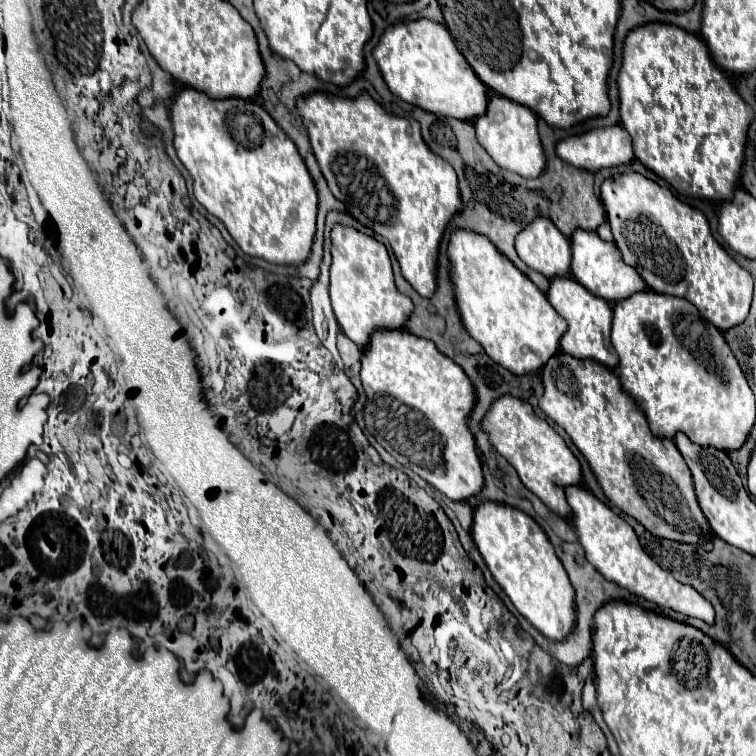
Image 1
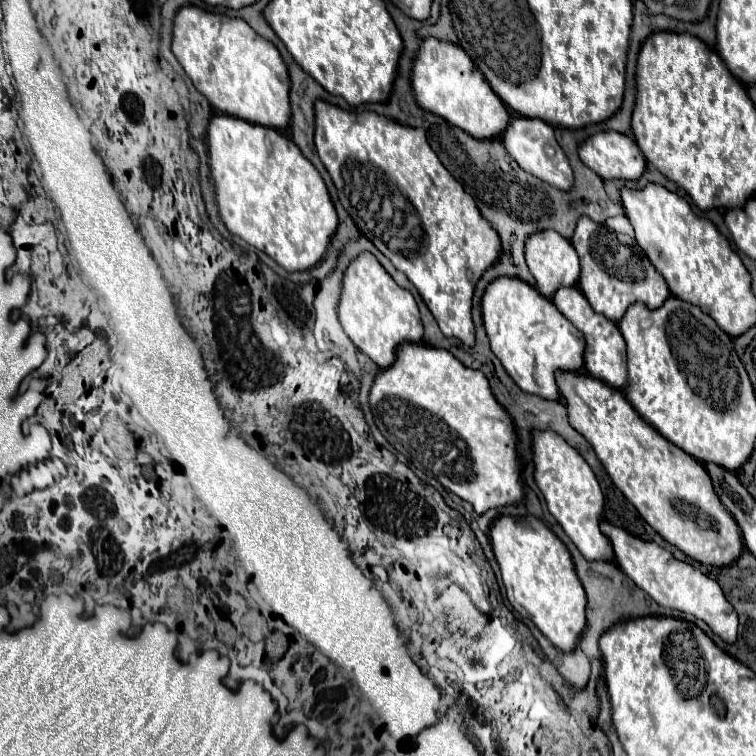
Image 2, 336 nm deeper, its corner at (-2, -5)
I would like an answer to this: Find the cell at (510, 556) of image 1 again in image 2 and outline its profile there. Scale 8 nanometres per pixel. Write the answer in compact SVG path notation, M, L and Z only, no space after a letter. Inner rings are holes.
M500 517L490 529L490 543L502 571L510 605L528 617L560 651L572 651L586 627L586 593L566 545L536 517Z

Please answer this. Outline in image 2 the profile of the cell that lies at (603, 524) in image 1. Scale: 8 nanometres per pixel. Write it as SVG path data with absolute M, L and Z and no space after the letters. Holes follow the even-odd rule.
M602 523L602 531L612 541L612 547L616 553L616 563L620 565L620 569L640 589L644 589L658 605L690 613L690 615L702 619L726 643L734 643L736 633L738 633L738 615L736 615L734 607L730 607L730 603L726 603L726 597L722 595L722 589L718 587L718 583L714 579L710 579L708 575L704 575L690 563L674 559L674 555L668 549L660 547L654 541L642 541L610 523Z

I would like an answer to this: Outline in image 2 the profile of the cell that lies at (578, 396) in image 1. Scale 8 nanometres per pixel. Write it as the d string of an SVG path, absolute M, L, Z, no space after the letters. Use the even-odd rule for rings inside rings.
M562 371L556 381L568 407L570 425L590 441L612 483L654 531L702 565L726 567L740 557L740 529L716 495L712 479L700 461L650 427L618 389L586 373Z

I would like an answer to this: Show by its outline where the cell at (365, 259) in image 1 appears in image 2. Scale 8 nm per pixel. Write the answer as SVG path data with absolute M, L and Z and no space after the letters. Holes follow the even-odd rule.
M360 253L346 269L342 281L342 297L338 305L340 323L352 343L366 353L380 369L390 367L402 343L422 341L422 321L418 305L408 289L402 289L386 273L372 253Z

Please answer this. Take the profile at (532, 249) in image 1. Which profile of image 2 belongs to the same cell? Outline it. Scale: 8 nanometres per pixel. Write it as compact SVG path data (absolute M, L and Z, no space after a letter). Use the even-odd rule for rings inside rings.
M554 229L538 231L526 239L526 263L530 267L530 273L536 279L536 289L544 297L552 297L558 287L572 287L578 281L580 275L580 261L578 255L568 239L558 235Z

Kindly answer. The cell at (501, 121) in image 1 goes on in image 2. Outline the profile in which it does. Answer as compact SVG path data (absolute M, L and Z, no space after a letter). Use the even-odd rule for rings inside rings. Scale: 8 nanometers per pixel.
M516 117L512 119L512 123L508 125L508 129L504 131L502 135L502 143L506 147L506 151L516 159L516 163L532 173L534 177L562 189L562 191L570 191L572 185L574 185L574 175L572 175L572 169L570 169L570 163L568 163L568 157L564 155L562 147L558 145L556 137L554 137L554 129L548 125L548 123L542 123L540 119L526 119L526 117ZM552 147L554 153L550 155L546 149Z

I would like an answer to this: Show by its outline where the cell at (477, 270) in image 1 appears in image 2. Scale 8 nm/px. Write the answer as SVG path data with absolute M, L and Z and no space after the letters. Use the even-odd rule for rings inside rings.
M494 279L484 291L482 297L482 317L484 327L490 339L490 347L494 355L504 365L506 373L516 381L516 385L526 391L534 393L544 399L560 399L560 391L556 385L556 371L578 371L584 363L584 335L554 307L554 303L546 297L542 297L534 287L520 279Z

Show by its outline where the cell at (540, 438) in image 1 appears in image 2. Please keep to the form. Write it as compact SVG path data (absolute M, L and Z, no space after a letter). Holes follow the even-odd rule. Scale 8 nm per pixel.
M534 431L532 453L536 465L534 479L546 499L548 511L556 517L566 535L578 547L578 551L588 561L614 561L612 545L608 537L600 531L604 495L590 465L582 459L582 455L576 449L572 449L560 435L554 435L552 431Z

